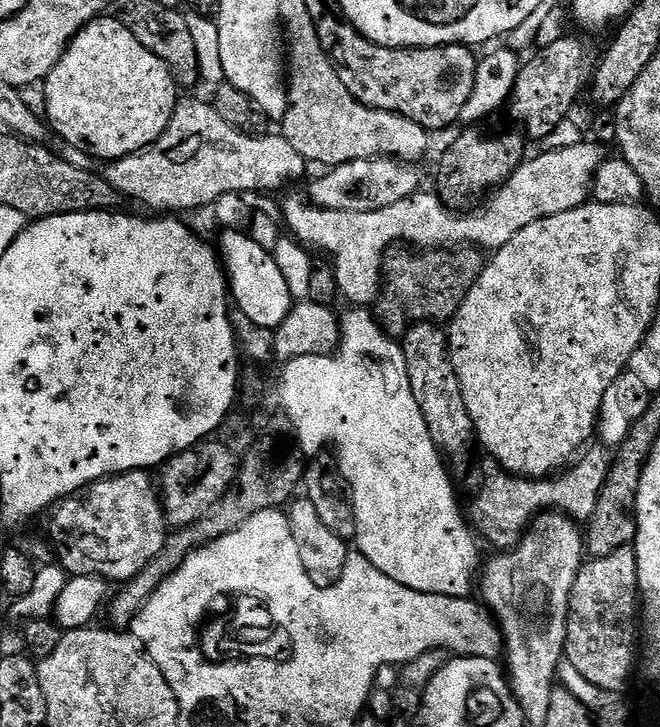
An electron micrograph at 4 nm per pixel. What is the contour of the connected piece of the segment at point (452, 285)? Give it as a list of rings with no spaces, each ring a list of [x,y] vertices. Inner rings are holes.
[[[412,246],[389,248],[384,254],[380,295],[374,301],[374,315],[377,322],[393,338],[403,337],[404,333],[415,324],[447,325],[470,294],[474,282],[478,282],[485,263],[485,253],[475,246],[451,246],[427,250],[417,250]]]

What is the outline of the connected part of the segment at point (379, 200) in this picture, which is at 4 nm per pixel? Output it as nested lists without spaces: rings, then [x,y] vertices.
[[[377,156],[374,160],[355,160],[329,167],[325,176],[320,176],[309,186],[307,195],[317,208],[342,210],[362,214],[370,210],[382,210],[402,202],[415,192],[421,191],[420,172],[415,163],[394,160],[390,156]]]

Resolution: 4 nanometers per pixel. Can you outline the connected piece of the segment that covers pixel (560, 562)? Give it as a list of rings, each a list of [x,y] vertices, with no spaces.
[[[553,510],[551,512],[540,513],[540,515],[529,524],[528,531],[525,532],[515,548],[501,551],[499,554],[496,554],[496,557],[494,557],[488,565],[486,565],[487,563],[483,565],[482,575],[478,580],[478,592],[480,588],[481,594],[484,595],[482,598],[483,603],[485,605],[496,604],[496,608],[500,610],[500,613],[496,616],[502,616],[504,612],[506,612],[506,614],[512,614],[512,620],[510,620],[510,622],[514,624],[514,614],[518,614],[518,608],[520,608],[522,604],[518,604],[518,602],[514,604],[514,600],[510,602],[510,598],[508,598],[508,604],[506,604],[506,602],[504,602],[504,600],[506,600],[504,596],[508,596],[506,590],[508,590],[508,592],[514,592],[514,590],[518,590],[518,588],[516,588],[518,584],[524,584],[524,578],[542,574],[540,604],[538,604],[538,610],[536,610],[536,612],[538,612],[538,616],[550,616],[550,618],[554,618],[554,620],[550,622],[551,636],[536,638],[536,636],[526,634],[526,640],[514,640],[514,628],[508,628],[506,622],[499,624],[500,634],[503,637],[503,651],[506,653],[506,658],[508,654],[506,672],[510,677],[512,691],[515,692],[517,700],[524,706],[528,706],[531,700],[537,700],[540,706],[547,705],[548,698],[552,694],[554,681],[557,679],[557,669],[560,667],[561,661],[565,659],[564,641],[557,634],[563,633],[565,630],[565,620],[568,617],[568,599],[571,597],[571,588],[574,586],[576,575],[580,572],[582,565],[585,563],[584,536],[580,533],[580,528],[581,525],[577,523],[577,521],[573,520],[571,516],[564,515],[562,512]]]

